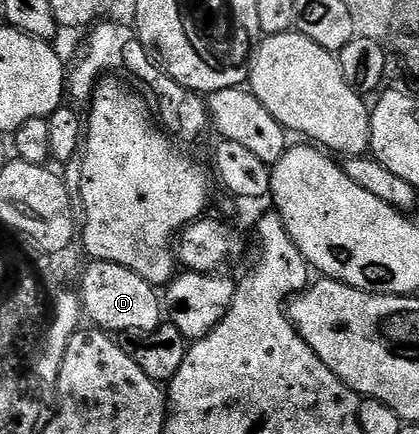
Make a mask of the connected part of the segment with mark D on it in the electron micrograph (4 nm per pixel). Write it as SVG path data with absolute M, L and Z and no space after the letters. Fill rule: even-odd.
M89 261L83 267L78 285L83 313L94 325L101 326L96 327L101 331L113 330L113 335L119 336L122 332L150 332L162 324L162 298L157 287L130 268L122 268L122 264Z

